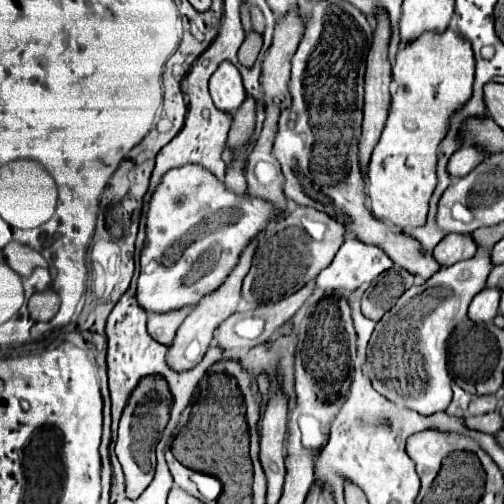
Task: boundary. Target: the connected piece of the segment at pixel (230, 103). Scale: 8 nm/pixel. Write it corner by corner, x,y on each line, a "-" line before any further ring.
223,61
217,71
211,77
211,97
213,103
219,111
225,113
235,113
237,107
245,101
247,93
241,81
241,75
237,71
237,67
229,61

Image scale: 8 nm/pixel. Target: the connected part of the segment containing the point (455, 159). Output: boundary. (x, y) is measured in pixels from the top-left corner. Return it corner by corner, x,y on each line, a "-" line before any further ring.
475,145
461,147
457,153
453,153
453,157
449,161
449,173
451,173
451,177
463,177
463,175
467,175
485,157
487,157
487,151
483,151
483,147
475,147

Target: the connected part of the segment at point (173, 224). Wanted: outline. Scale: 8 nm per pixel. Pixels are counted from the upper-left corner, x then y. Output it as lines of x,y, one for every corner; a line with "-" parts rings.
197,163
183,165
169,169
155,193
149,201
147,211
147,229
145,229
145,245
139,257
139,279
137,279
137,303
147,313
169,313
181,307
197,305
205,295
219,289
225,283
231,269
237,265
239,255
245,247
267,229
271,221
275,221
281,211
275,205
269,205
265,199
251,197
251,195
235,195
231,189
225,187
211,171
199,167

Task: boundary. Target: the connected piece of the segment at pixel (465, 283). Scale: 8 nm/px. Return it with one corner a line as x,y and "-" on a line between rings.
479,247
469,261
441,267
429,281
409,287
399,297
377,323
367,347
363,369
375,391
397,407
407,407
421,415
433,415
449,407
453,379
447,371
447,339
461,317
467,315
471,299
485,287
491,269
491,249

